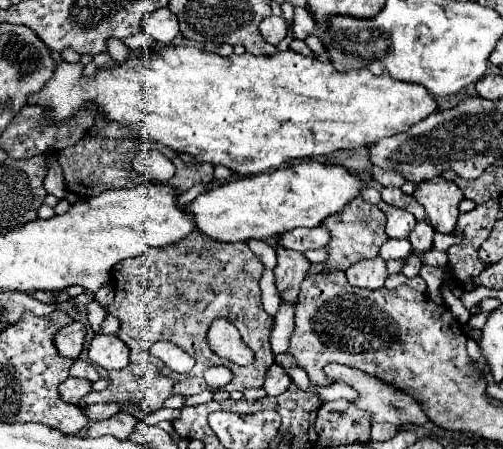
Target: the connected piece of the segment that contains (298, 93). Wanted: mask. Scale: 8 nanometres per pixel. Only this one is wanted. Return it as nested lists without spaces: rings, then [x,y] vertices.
[[[165,46],[157,52],[151,54],[151,60],[141,60],[141,58],[129,58],[125,62],[121,62],[121,66],[113,68],[113,70],[99,70],[93,78],[81,78],[81,64],[69,64],[69,62],[59,62],[57,70],[53,74],[53,78],[45,84],[45,88],[39,94],[33,94],[29,98],[29,104],[41,104],[41,106],[49,106],[49,118],[51,120],[65,120],[69,116],[73,116],[83,104],[85,100],[91,100],[93,104],[97,104],[97,110],[107,118],[107,120],[117,120],[123,122],[127,126],[133,128],[133,132],[137,132],[143,140],[151,140],[151,142],[161,142],[169,148],[173,148],[175,152],[189,152],[197,162],[211,162],[211,164],[223,164],[229,170],[237,172],[239,176],[251,176],[251,174],[263,174],[269,170],[277,170],[281,164],[285,164],[287,160],[293,158],[315,158],[315,156],[323,156],[323,154],[331,154],[335,150],[341,148],[361,148],[361,146],[371,146],[373,142],[379,142],[385,136],[393,136],[397,132],[405,132],[409,130],[409,126],[417,124],[419,120],[427,118],[431,112],[435,112],[437,102],[435,98],[431,98],[431,94],[425,90],[425,86],[417,86],[417,84],[409,84],[409,82],[399,82],[395,78],[391,78],[389,74],[371,74],[365,68],[359,70],[345,70],[345,72],[337,72],[333,62],[327,60],[319,60],[317,56],[303,56],[299,52],[293,52],[291,48],[287,48],[285,52],[275,52],[271,56],[255,56],[249,52],[243,54],[231,54],[231,56],[219,56],[219,54],[211,54],[193,46]]]

